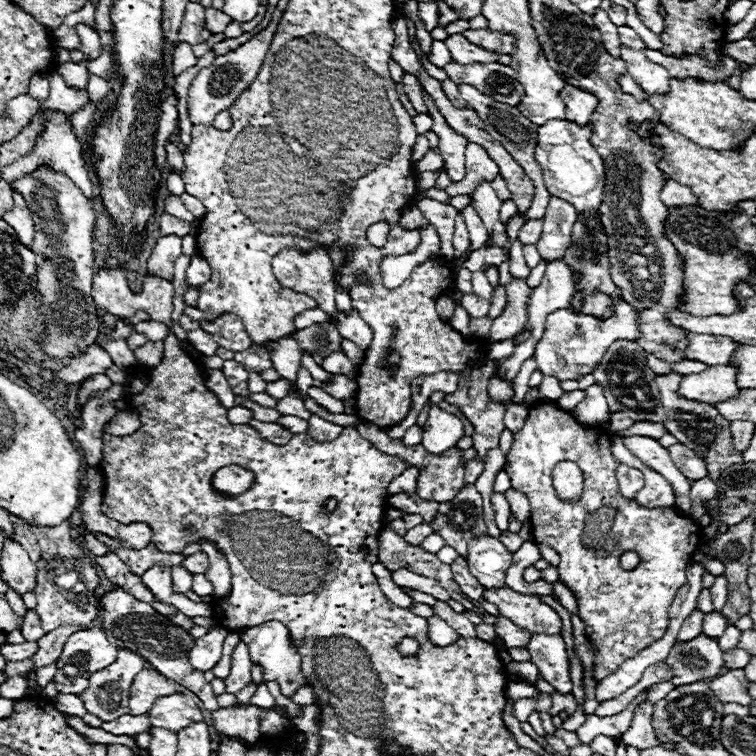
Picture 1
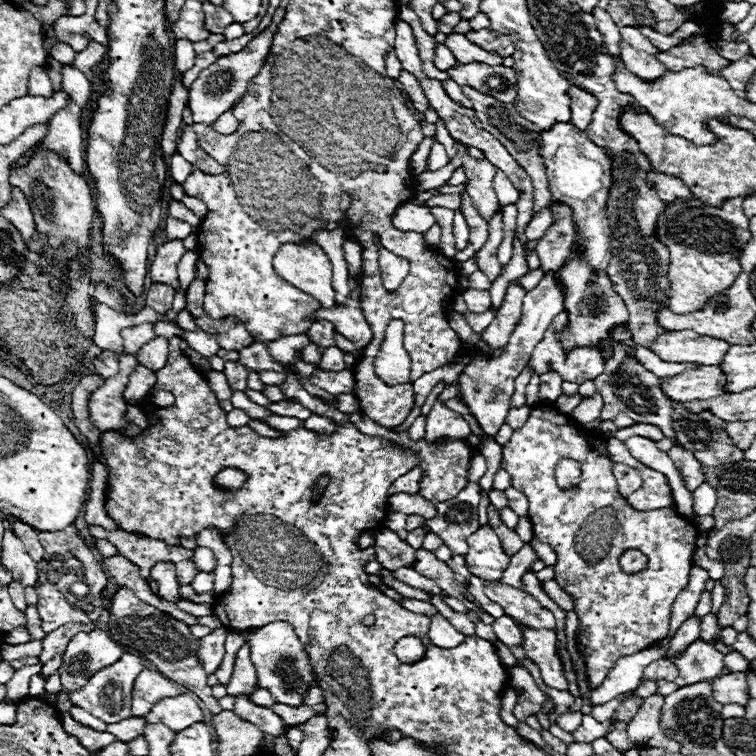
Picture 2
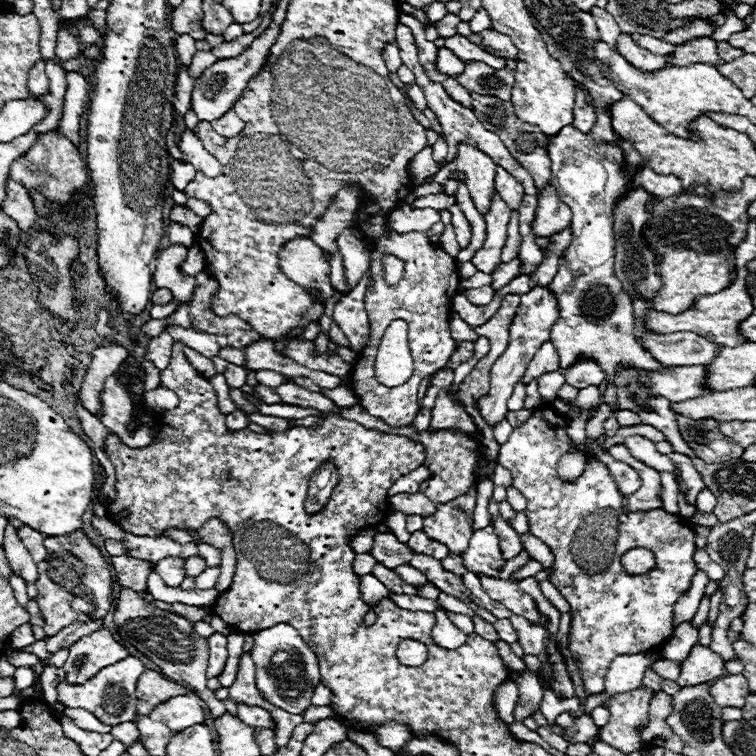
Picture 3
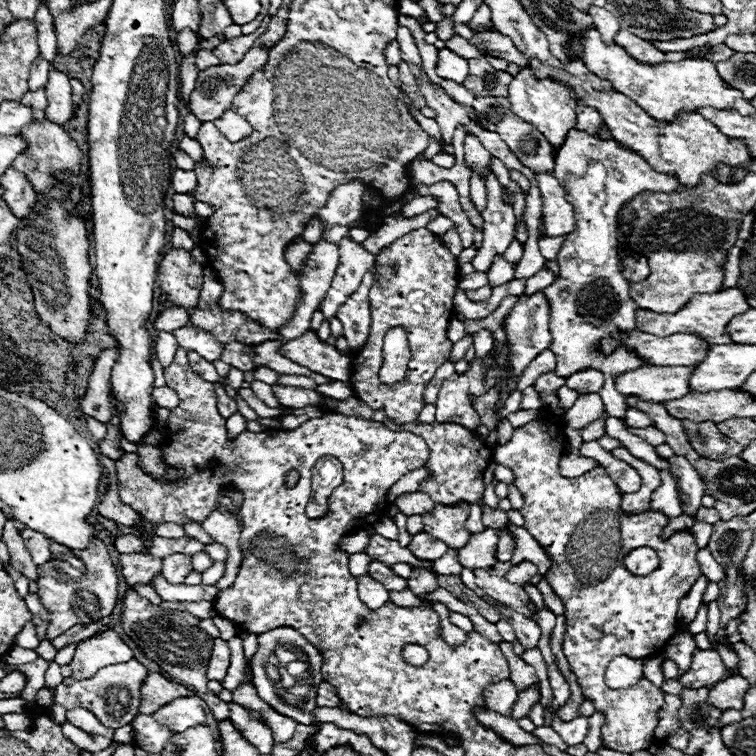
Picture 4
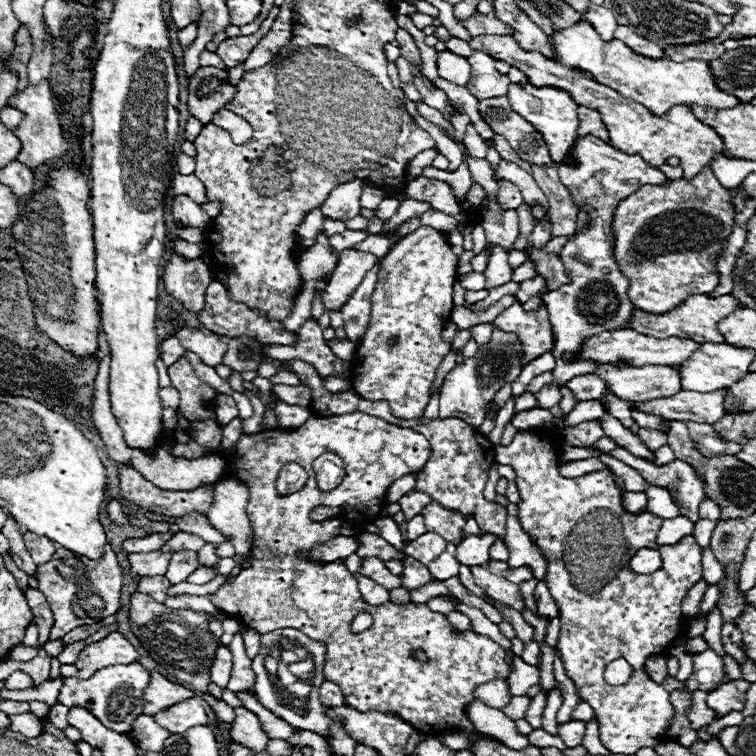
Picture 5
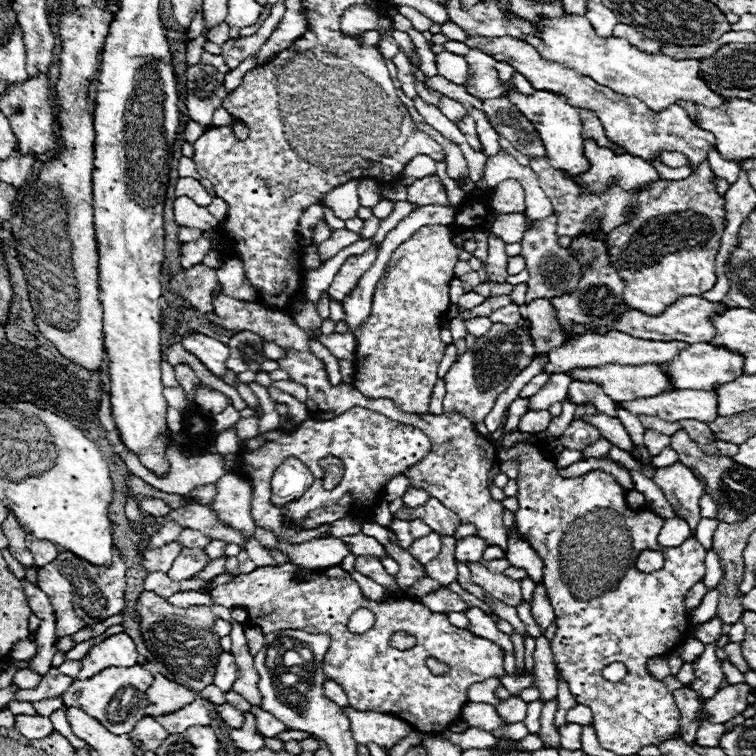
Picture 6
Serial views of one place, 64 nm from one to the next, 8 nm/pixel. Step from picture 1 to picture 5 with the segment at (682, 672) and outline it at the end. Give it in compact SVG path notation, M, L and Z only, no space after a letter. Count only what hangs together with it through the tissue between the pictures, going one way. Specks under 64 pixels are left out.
M712 648L706 652L694 654L694 672L692 676L684 682L688 690L714 690L720 686L720 682L726 678L724 674L724 662L722 656L718 656Z

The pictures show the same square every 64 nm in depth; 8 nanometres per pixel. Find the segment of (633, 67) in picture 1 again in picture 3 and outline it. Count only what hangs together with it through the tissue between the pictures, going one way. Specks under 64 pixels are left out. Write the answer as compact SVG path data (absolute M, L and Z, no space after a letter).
M620 34L618 38L618 44L616 44L618 52L638 70L644 70L644 72L658 72L666 66L666 60L664 56L658 56L658 54L650 54L648 50L640 48L634 44L634 40L628 36L628 34Z

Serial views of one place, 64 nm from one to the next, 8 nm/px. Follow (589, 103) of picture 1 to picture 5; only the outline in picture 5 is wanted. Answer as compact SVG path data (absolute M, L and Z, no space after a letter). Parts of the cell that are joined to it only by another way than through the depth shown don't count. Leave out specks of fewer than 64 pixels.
M578 106L578 134L592 134L604 142L608 142L608 130L606 126L602 124L602 118L596 110L592 108L586 108L586 106Z

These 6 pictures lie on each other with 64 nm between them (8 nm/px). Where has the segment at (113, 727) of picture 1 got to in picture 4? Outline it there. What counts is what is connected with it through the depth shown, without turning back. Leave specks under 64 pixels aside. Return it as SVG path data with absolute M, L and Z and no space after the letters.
M130 724L122 726L122 728L116 728L114 730L114 736L118 742L124 742L124 744L134 744L134 730Z

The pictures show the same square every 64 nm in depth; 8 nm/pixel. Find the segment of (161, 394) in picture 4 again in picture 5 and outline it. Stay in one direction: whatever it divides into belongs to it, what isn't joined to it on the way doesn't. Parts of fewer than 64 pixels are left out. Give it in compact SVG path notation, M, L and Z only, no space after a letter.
M161 387L158 390L158 396L162 400L162 406L164 408L178 408L180 406L180 394L174 387Z

